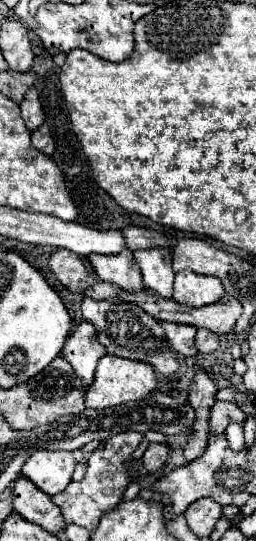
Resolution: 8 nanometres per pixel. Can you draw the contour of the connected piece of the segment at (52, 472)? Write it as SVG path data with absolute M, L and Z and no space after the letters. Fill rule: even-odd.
M40 449L30 455L22 467L22 475L36 483L46 495L56 495L72 481L76 461L70 451Z

